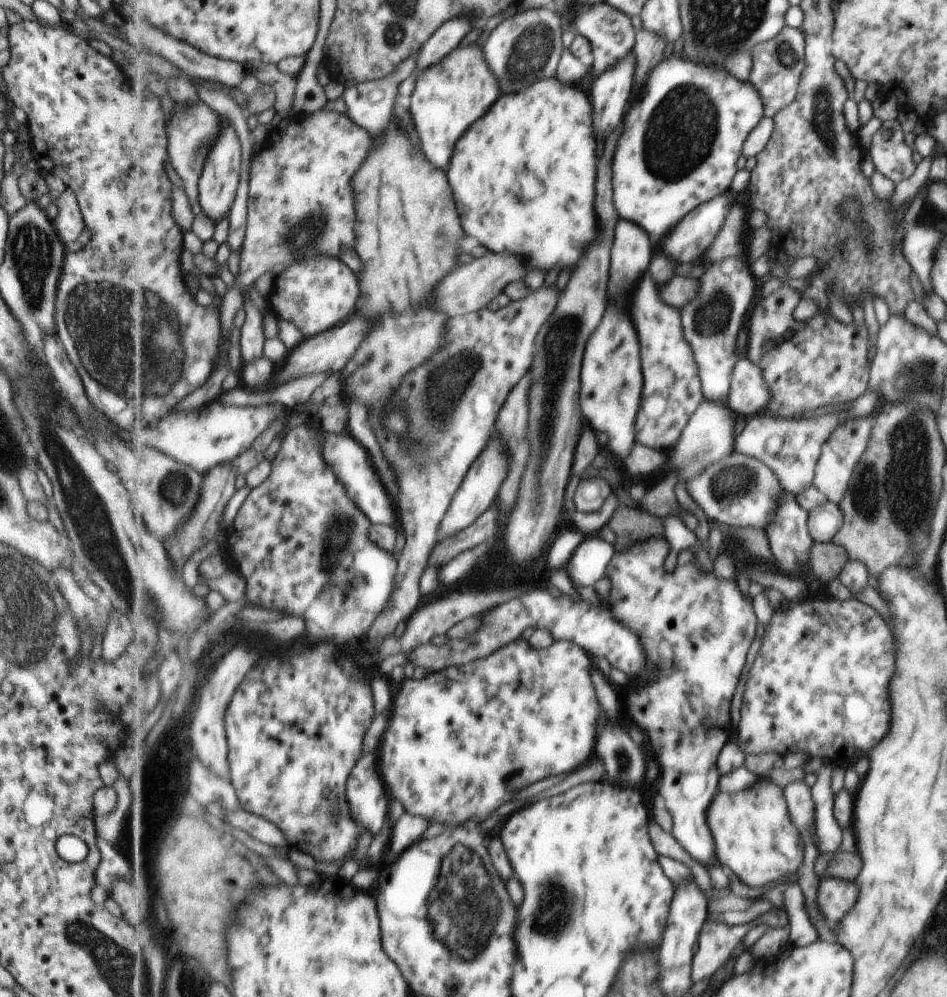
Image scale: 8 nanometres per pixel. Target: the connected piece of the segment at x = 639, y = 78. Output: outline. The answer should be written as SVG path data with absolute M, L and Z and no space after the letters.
M642 28L636 36L635 54L638 60L633 98L638 95L646 76L665 58L666 40L655 31Z

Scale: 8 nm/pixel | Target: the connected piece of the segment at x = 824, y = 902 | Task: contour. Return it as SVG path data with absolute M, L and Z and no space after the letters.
M823 877L819 880L815 904L827 922L839 922L853 908L859 888L855 882L838 878Z

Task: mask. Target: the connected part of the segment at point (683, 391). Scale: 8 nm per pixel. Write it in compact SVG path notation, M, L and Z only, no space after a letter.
M645 274L631 296L629 312L641 342L641 362L645 372L643 402L637 414L635 430L637 440L645 446L653 446L660 452L674 448L689 424L695 410L705 402L699 368L693 358L693 350L683 336L681 312L659 300L659 292L651 274Z

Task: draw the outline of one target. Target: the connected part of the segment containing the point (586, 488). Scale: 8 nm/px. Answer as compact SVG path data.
M583 477L579 482L579 488L575 490L575 498L573 498L573 504L575 504L575 510L583 512L595 512L599 510L607 498L613 493L609 482L601 478L586 478Z

